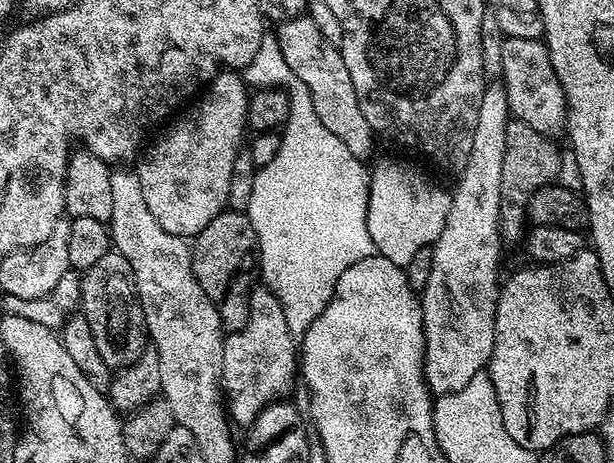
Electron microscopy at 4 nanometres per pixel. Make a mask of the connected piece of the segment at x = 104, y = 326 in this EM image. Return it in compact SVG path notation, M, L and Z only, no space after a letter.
M107 252L89 270L82 273L79 281L81 297L81 315L89 322L89 330L93 330L93 339L97 342L97 350L101 358L113 370L129 366L137 360L148 347L147 323L141 310L139 295L135 289L135 275L129 262L119 252Z

